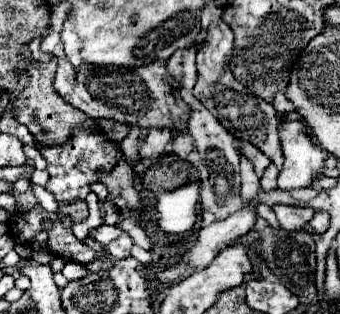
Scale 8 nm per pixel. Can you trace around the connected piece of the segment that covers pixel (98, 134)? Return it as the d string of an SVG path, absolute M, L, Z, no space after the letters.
M98 125L94 127L76 127L70 135L70 139L64 145L44 145L36 143L42 157L46 159L48 167L48 183L44 189L48 189L60 203L74 203L78 199L86 199L90 193L90 185L100 181L100 173L110 173L118 161L120 161L120 147L114 145L110 139L106 139Z

